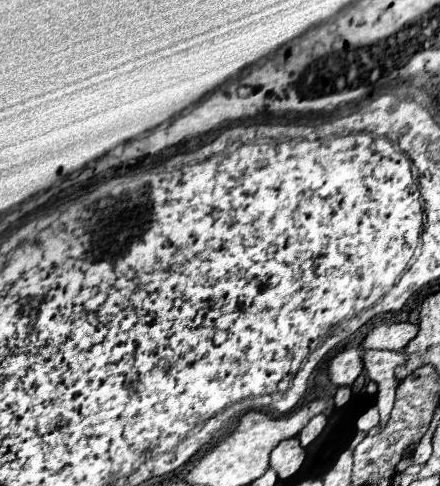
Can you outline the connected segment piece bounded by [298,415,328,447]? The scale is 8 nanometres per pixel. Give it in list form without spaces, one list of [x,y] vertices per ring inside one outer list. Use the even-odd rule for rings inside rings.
[[[316,415],[316,417],[312,417],[310,423],[308,423],[308,425],[300,431],[300,435],[298,435],[300,445],[302,445],[302,447],[308,447],[308,445],[324,431],[326,423],[328,423],[328,417],[326,417],[326,415]]]

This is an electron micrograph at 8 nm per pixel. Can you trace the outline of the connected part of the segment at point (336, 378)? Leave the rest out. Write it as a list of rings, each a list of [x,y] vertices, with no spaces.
[[[350,347],[340,351],[330,363],[330,381],[334,385],[352,385],[364,369],[362,349]]]

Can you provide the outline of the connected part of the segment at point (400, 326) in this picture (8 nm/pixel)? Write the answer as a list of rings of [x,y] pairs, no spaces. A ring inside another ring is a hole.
[[[382,323],[366,335],[362,347],[402,351],[416,337],[416,333],[418,333],[418,327],[412,323]]]

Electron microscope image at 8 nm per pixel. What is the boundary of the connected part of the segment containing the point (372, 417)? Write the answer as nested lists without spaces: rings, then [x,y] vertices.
[[[372,405],[372,407],[368,407],[368,409],[356,419],[356,427],[358,427],[360,431],[368,433],[374,425],[378,425],[378,421],[380,421],[380,413],[378,413],[376,405]]]

